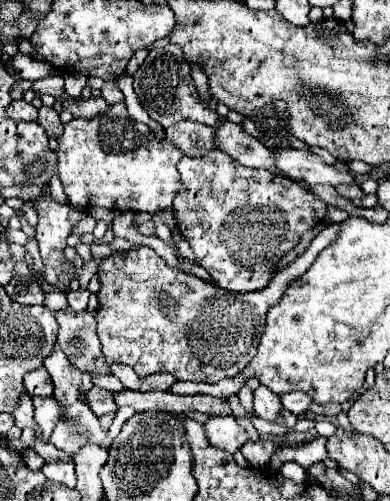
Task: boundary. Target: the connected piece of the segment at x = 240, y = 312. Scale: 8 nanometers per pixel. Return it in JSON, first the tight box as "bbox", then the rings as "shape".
{"bbox":[97,247,293,383],"shape":[[[149,247],[103,257],[97,277],[101,283],[97,335],[107,363],[129,365],[137,375],[167,371],[193,383],[235,377],[253,359],[265,331],[267,309],[293,281],[293,273],[283,269],[261,291],[231,293],[169,267]]]}

